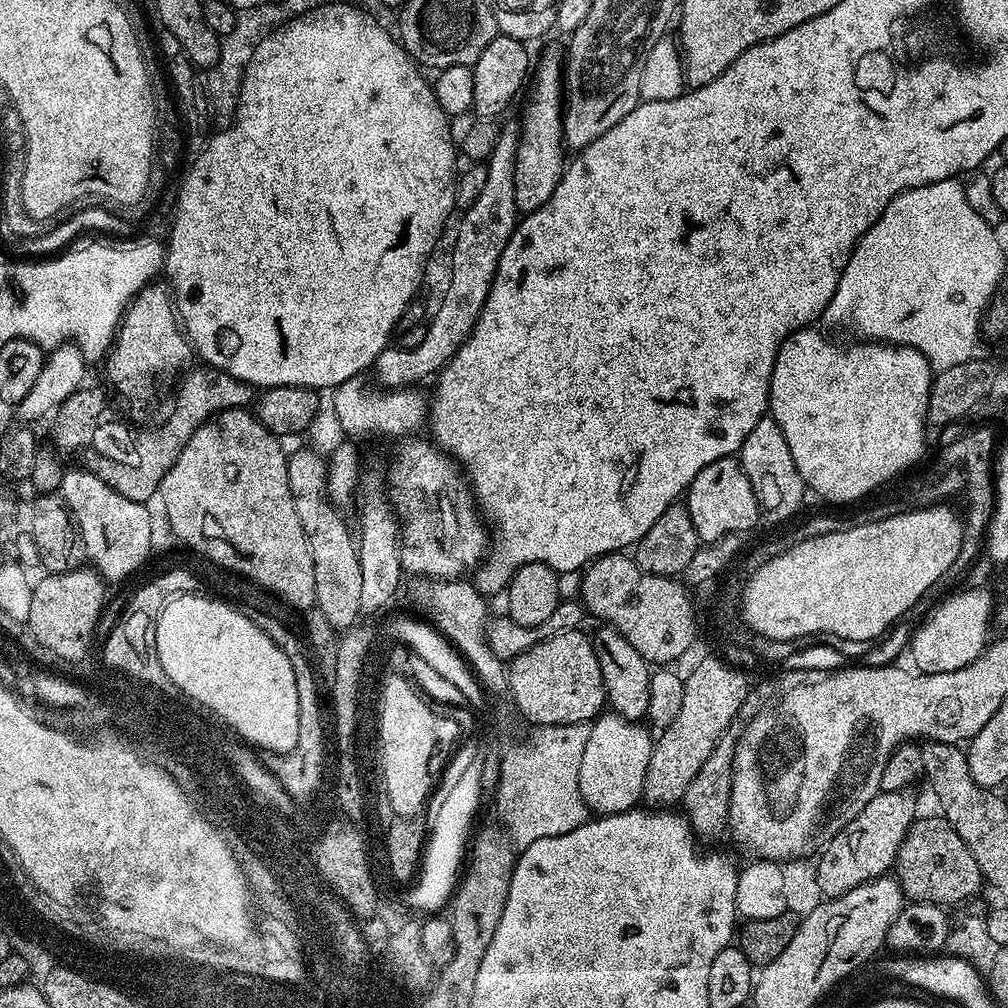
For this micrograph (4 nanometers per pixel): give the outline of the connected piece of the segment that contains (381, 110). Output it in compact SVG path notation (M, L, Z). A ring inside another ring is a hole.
M324 4L324 5L322 5L322 6L321 6L321 8L312 8L312 9L310 9L310 10L309 10L309 12L304 12L304 13L302 13L302 14L301 14L301 16L296 16L296 17L295 17L295 16L294 16L294 15L293 15L293 16L292 16L292 17L291 17L291 19L289 19L289 22L288 22L288 25L287 25L287 26L285 26L285 27L283 27L283 28L282 28L282 30L278 30L278 31L277 31L277 32L276 32L276 34L275 34L275 35L274 35L274 36L272 36L272 39L268 39L268 40L267 40L267 41L266 41L266 42L265 42L265 43L259 43L259 45L258 45L258 48L257 48L257 49L256 49L256 50L254 50L254 51L253 51L253 56L252 56L252 57L251 57L251 58L250 58L250 63L251 63L251 67L250 67L250 68L248 68L248 70L249 70L249 72L248 72L248 74L247 74L247 77L246 77L246 78L245 78L245 79L244 79L244 104L243 104L243 106L242 106L242 115L240 115L240 124L239 124L239 125L238 125L238 126L237 126L237 127L236 127L236 128L235 128L235 130L234 130L234 134L233 134L233 135L232 135L232 136L227 136L227 137L226 137L226 138L218 138L218 142L213 142L213 144L212 144L212 148L211 148L211 149L210 149L210 154L206 154L206 155L205 155L205 156L204 156L204 157L202 157L202 162L201 162L201 164L199 164L199 165L197 165L197 173L196 173L196 174L194 174L194 178L193 178L193 179L192 179L192 181L191 181L191 182L189 182L189 184L188 184L188 185L186 185L186 202L181 202L181 203L180 203L180 211L178 211L178 212L177 212L177 213L176 213L176 214L174 214L174 215L173 215L173 216L172 216L172 217L171 217L171 219L172 219L172 233L170 233L170 234L169 234L169 236L168 236L168 240L167 240L167 239L166 239L166 251L167 251L167 256L166 256L166 258L165 258L165 260L164 260L164 269L163 269L163 271L164 271L164 272L165 272L165 273L166 273L166 275L167 275L167 274L168 274L168 280L167 280L167 279L166 279L166 284L167 284L167 287L168 287L168 288L169 288L169 289L170 289L170 291L171 291L171 294L172 294L172 298L173 298L173 301L174 301L174 303L175 303L175 305L176 305L176 314L177 314L177 317L178 317L178 320L179 320L179 323L180 323L180 324L181 324L181 325L182 325L182 331L183 331L183 333L184 333L184 335L185 335L185 337L186 337L186 340L187 340L187 343L188 343L188 344L189 344L189 345L190 345L190 348L191 348L191 351L192 351L192 348L193 348L193 350L194 350L194 351L196 351L196 352L197 352L197 354L198 354L198 355L200 355L200 356L201 356L201 358L202 358L202 359L204 359L204 360L201 360L201 361L203 361L203 363L204 363L204 364L205 364L205 365L207 365L207 367L210 367L210 368L216 368L216 369L218 369L218 370L219 370L219 371L220 371L220 372L225 372L225 373L226 373L226 374L230 374L230 375L231 375L231 376L233 376L233 377L234 377L234 378L238 378L238 379L239 379L239 380L241 380L241 381L242 381L242 382L246 382L246 383L247 383L247 384L251 384L251 385L253 385L253 386L255 386L255 387L256 387L256 388L257 388L257 389L260 389L260 390L267 390L267 389L269 389L269 388L277 388L277 387L278 387L278 386L302 386L302 387L303 387L303 388L315 388L315 389L317 389L317 390L325 390L325 389L324 389L324 388L328 388L328 389L327 389L327 390L332 390L332 389L335 389L335 387L336 387L336 385L337 385L337 384L341 384L341 383L342 383L342 382L346 382L346 381L347 381L347 380L349 380L349 379L350 379L350 378L354 378L354 377L355 377L355 376L359 376L359 375L361 375L361 374L364 374L364 373L367 373L367 371L366 371L366 370L367 370L367 368L368 368L368 371L369 371L369 369L371 369L371 368L372 368L372 367L373 367L373 365L375 365L375 363L376 363L376 359L377 359L377 358L378 358L378 354L379 354L379 353L380 353L380 352L381 352L381 351L382 351L382 349L383 349L383 348L387 348L387 347L389 347L389 344L390 344L390 341L391 341L391 340L392 340L392 339L393 339L393 336L394 336L394 335L393 335L393 330L394 330L394 326L395 326L395 323L396 323L396 322L398 322L398 318L401 318L401 317L402 317L402 314L403 314L403 313L404 313L404 311L405 311L405 310L406 310L406 306L407 306L407 305L408 305L408 304L410 304L410 303L413 303L413 301L415 301L415 300L416 300L416 299L417 299L417 296L416 296L416 291L418 291L418 290L419 290L419 288L420 288L420 279L422 279L422 278L423 278L423 276L424 276L424 267L426 267L426 266L427 266L427 264L428 264L428 255L430 255L430 254L431 254L431 252L432 252L432 251L434 251L434 250L435 250L435 248L436 248L436 243L438 243L438 242L439 242L439 240L440 240L440 235L442 235L442 234L443 234L443 232L444 232L444 223L446 223L446 222L447 222L447 220L448 220L448 215L450 215L450 214L451 214L451 212L454 212L454 209L455 209L455 208L456 208L456 178L457 178L457 175L458 175L458 167L457 167L457 168L456 168L456 156L457 156L457 160L458 160L458 148L457 148L457 145L456 145L456 144L455 144L455 143L454 143L454 136L453 136L453 140L452 140L452 128L451 128L451 126L450 126L450 125L448 125L448 124L451 124L451 123L450 123L450 118L449 118L449 116L447 116L447 115L446 115L446 114L445 114L445 112L444 112L444 111L443 111L443 110L442 110L442 106L438 106L438 98L434 98L434 90L433 90L433 89L432 89L432 85L431 85L431 83L430 83L430 80L429 80L429 77L427 77L427 78L426 78L426 77L424 77L424 76L423 76L423 74L422 74L422 73L420 73L420 72L419 72L419 70L418 70L418 69L416 69L416 68L419 68L419 67L418 67L418 64L417 64L417 61L415 61L415 60L413 60L413 59L412 59L412 57L411 57L411 56L409 56L409 55L408 55L408 52L407 52L407 50L405 50L405 48L404 48L404 45L403 45L403 44L401 44L401 43L400 43L400 41L399 41L399 39L397 39L397 37L396 37L396 36L395 36L395 35L393 35L393 33L392 33L392 36L391 36L391 34L390 34L390 33L388 33L388 32L387 32L387 30L386 30L386 29L384 29L384 28L383 28L383 26L382 26L382 25L380 25L380 24L379 24L379 22L378 22L378 21L376 21L376 20L375 20L375 18L374 18L374 17L372 17L372 16L371 16L371 14L370 14L370 13L368 13L368 12L363 12L363 10L362 10L362 9L360 9L360 8L355 8L355 6L354 6L354 5L352 5L352 4Z

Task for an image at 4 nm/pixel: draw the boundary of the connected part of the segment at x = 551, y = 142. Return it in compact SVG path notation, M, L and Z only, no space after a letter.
M542 57L540 65L537 68L535 65L530 88L531 84L532 97L529 98L528 105L524 108L524 124L519 125L520 145L516 151L516 169L514 170L514 198L517 209L524 214L538 210L538 206L550 202L550 194L554 194L554 190L558 190L558 182L564 177L566 145L564 143L564 82L561 57Z

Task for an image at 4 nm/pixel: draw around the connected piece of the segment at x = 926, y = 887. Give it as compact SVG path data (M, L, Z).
M936 816L929 820L917 819L908 829L896 855L894 875L909 901L941 906L960 904L979 890L985 878L974 860L974 854L970 852L970 846L966 846L947 820Z

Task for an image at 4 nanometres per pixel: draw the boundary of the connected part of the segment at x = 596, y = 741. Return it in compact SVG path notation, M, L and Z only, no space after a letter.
M601 714L591 721L590 739L582 752L582 766L578 766L578 790L582 790L589 813L597 817L613 816L619 812L633 811L641 803L653 743L653 733L643 723L624 720L615 714Z

